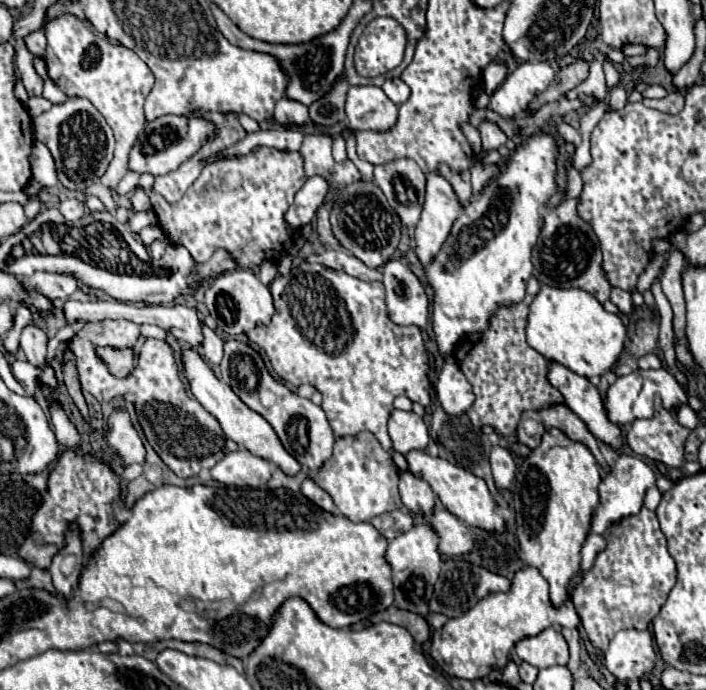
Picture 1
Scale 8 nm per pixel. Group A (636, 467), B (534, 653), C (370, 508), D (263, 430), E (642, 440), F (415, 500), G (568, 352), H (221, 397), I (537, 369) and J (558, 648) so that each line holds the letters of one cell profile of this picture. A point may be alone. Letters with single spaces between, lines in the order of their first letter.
A
B J
C
D H
E
F
G
I

